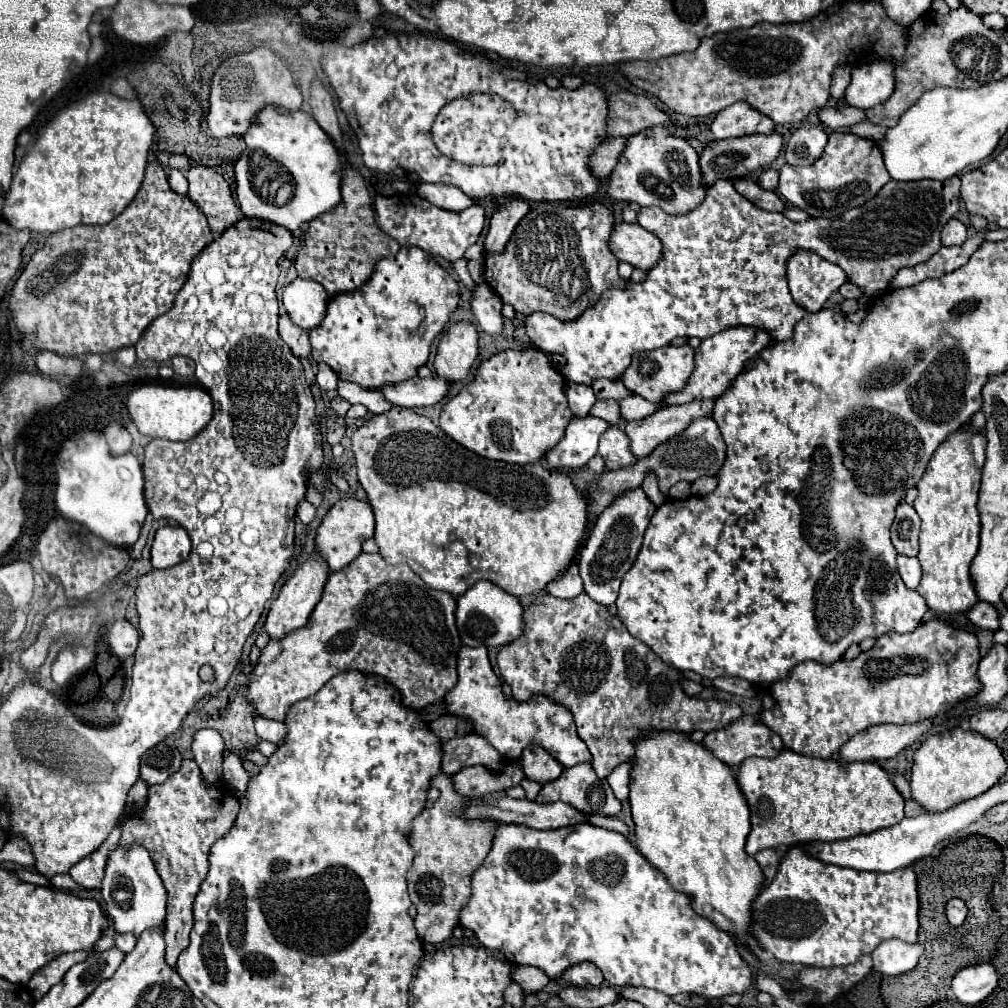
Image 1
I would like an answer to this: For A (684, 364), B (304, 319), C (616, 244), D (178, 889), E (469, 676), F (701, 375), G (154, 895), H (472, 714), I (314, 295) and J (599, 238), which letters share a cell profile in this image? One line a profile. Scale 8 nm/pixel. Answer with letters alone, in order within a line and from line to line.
A
B I
C
D
E H
F
G
J

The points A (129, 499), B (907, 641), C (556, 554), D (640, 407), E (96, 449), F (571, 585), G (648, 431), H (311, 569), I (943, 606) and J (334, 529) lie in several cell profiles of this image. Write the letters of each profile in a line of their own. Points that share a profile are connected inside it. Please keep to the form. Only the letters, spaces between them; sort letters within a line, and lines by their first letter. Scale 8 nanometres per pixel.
A E
B
C
D
F
G
H
I
J

